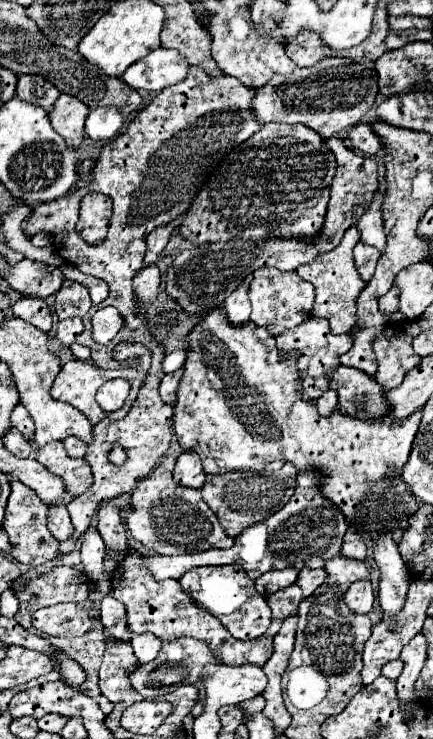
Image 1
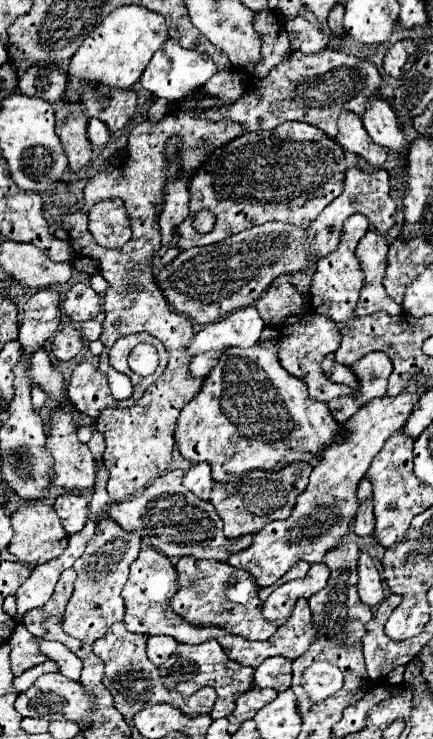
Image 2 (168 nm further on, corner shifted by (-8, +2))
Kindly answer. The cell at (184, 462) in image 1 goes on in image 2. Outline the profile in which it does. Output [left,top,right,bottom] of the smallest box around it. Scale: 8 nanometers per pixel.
[184,463,212,499]

